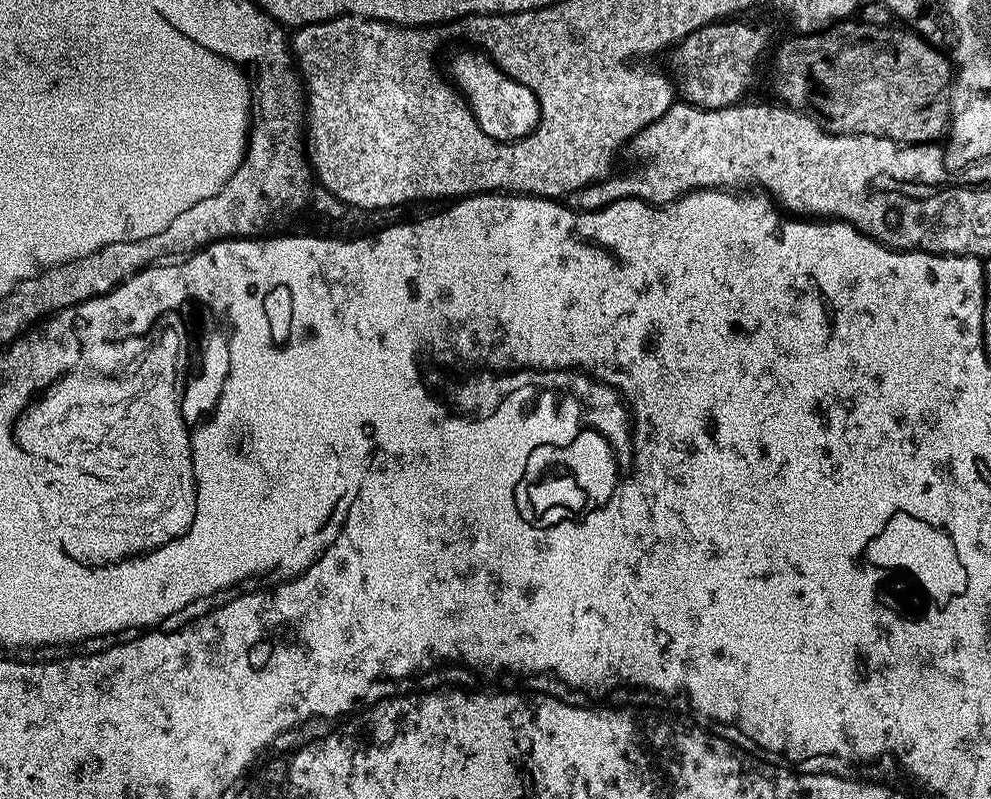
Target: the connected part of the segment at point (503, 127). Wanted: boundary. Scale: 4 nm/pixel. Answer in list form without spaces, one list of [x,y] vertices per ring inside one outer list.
[[[476,46],[467,47],[454,53],[446,67],[451,83],[462,93],[488,139],[501,142],[523,140],[540,125],[540,99],[528,84],[507,76],[487,52]]]

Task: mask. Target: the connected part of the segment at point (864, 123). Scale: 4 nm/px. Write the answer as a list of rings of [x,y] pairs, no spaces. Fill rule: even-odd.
[[[853,18],[844,21],[842,24],[835,24],[834,27],[826,29],[824,32],[810,32],[807,34],[793,35],[793,40],[788,40],[780,48],[780,53],[776,56],[776,68],[780,71],[780,96],[781,101],[792,106],[804,106],[808,99],[812,99],[812,104],[817,108],[815,111],[821,117],[829,116],[833,120],[833,125],[839,126],[845,132],[861,132],[871,136],[890,136],[893,138],[903,138],[909,144],[919,144],[921,146],[939,141],[949,131],[950,128],[950,85],[953,83],[954,68],[949,57],[939,52],[935,43],[929,42],[925,37],[915,31],[904,28],[887,28],[884,24],[867,24],[861,18]]]

